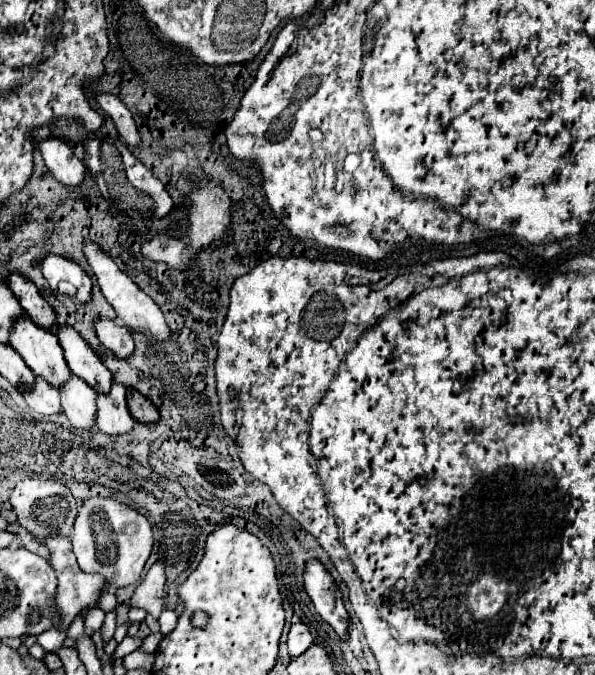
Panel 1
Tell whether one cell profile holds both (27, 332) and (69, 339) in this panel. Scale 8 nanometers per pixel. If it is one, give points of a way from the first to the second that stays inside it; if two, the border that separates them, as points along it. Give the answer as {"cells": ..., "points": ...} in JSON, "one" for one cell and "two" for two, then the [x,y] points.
{"cells":"two","points":[[55,331],[56,335],[58,336],[58,341],[60,342],[62,349],[64,350],[64,357],[68,362],[68,367],[70,367],[73,374]]}

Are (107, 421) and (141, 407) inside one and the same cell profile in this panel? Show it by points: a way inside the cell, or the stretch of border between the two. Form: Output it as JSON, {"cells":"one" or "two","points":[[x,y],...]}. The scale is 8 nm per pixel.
{"cells":"two","points":[[127,388],[126,403],[128,409],[130,410],[130,415],[132,415],[132,417],[134,417],[134,419],[136,419],[138,423]]}

